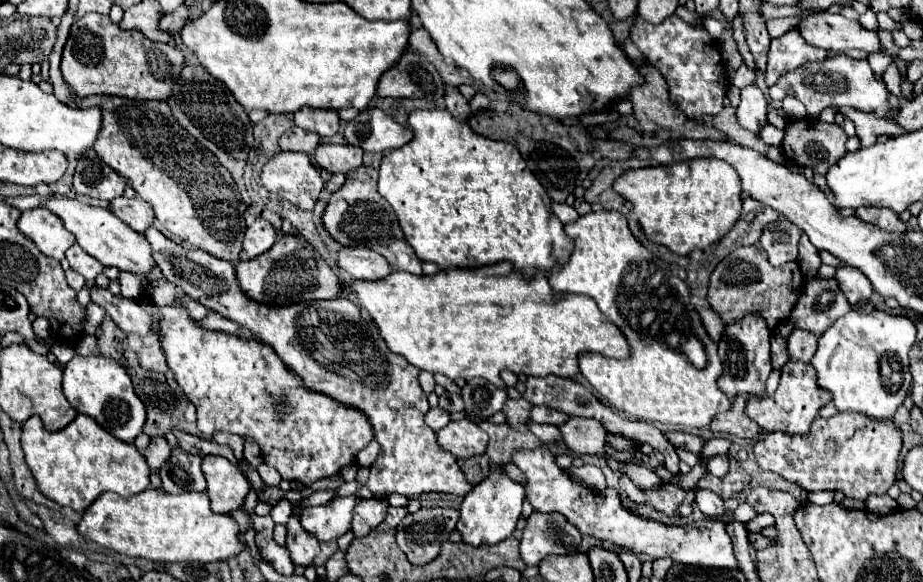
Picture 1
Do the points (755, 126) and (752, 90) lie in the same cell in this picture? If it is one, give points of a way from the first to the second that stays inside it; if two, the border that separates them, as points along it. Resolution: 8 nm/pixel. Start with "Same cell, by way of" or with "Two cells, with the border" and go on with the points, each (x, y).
Same cell, by way of (753, 124)

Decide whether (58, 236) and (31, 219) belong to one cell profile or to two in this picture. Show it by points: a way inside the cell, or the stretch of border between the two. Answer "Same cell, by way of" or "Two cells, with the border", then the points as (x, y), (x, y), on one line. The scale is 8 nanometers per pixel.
Same cell, by way of (44, 230)

